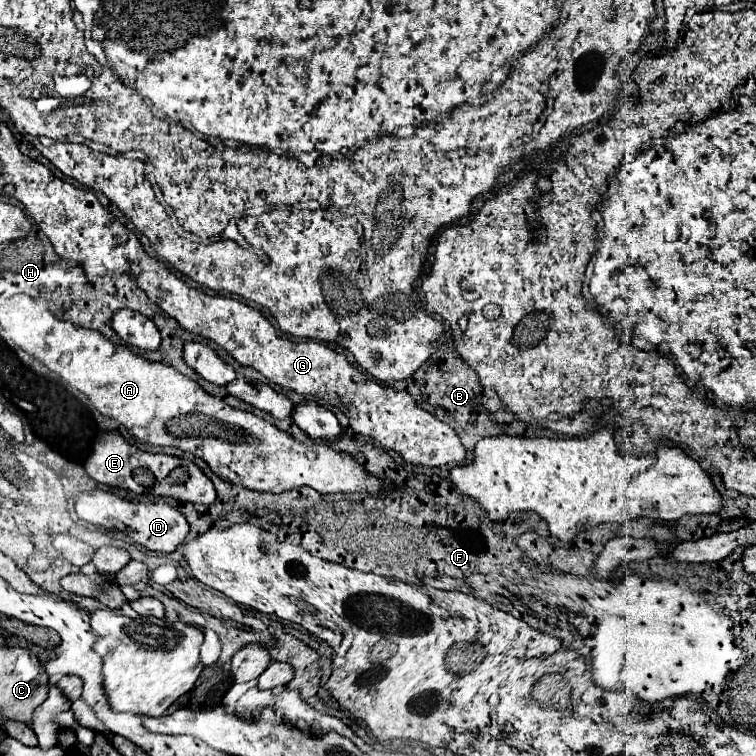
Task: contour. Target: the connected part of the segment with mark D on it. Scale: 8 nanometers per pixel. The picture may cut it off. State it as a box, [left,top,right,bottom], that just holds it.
[75,489,189,553]

